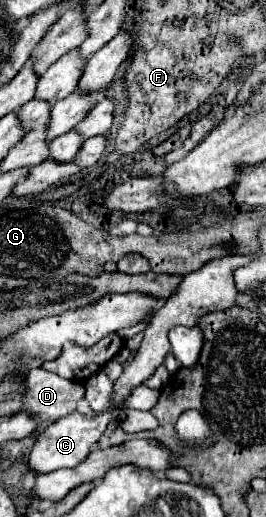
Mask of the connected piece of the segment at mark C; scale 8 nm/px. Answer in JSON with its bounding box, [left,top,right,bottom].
[29,410,117,474]

